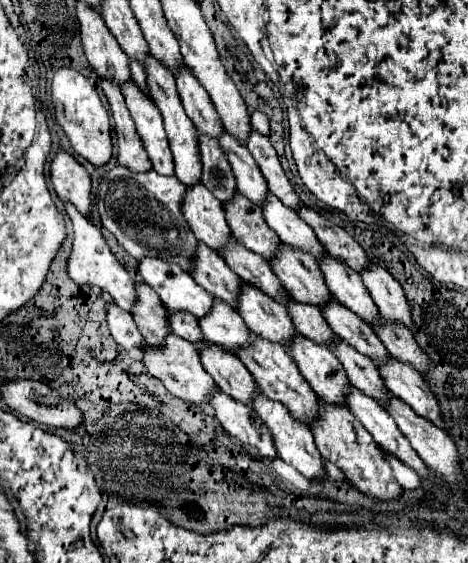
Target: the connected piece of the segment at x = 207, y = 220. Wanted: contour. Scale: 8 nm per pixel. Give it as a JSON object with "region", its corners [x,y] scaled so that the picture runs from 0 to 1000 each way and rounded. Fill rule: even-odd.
{"region":[[[438,329],[404,332],[387,368],[408,410],[425,428],[434,428],[464,449],[468,442],[485,439],[494,403],[485,400],[476,361],[468,361],[455,343],[438,336]]]}

